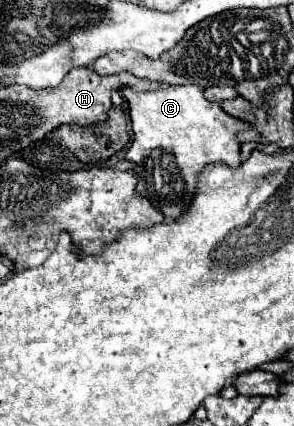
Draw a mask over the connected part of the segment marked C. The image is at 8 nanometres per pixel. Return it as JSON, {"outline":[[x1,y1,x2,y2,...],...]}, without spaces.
{"outline":[[162,84,154,92,136,92,132,88,122,88,122,96,128,100,130,120,134,142,128,148,126,160,134,164,134,174,138,178,138,192,148,198,166,218,172,222,190,206,192,194,196,190,196,174,214,162,222,162,226,166,240,166,240,142,236,140,236,132,250,128,248,122,242,122,230,114,226,114,218,102,208,102,204,98,204,90,200,86,168,86]]}

